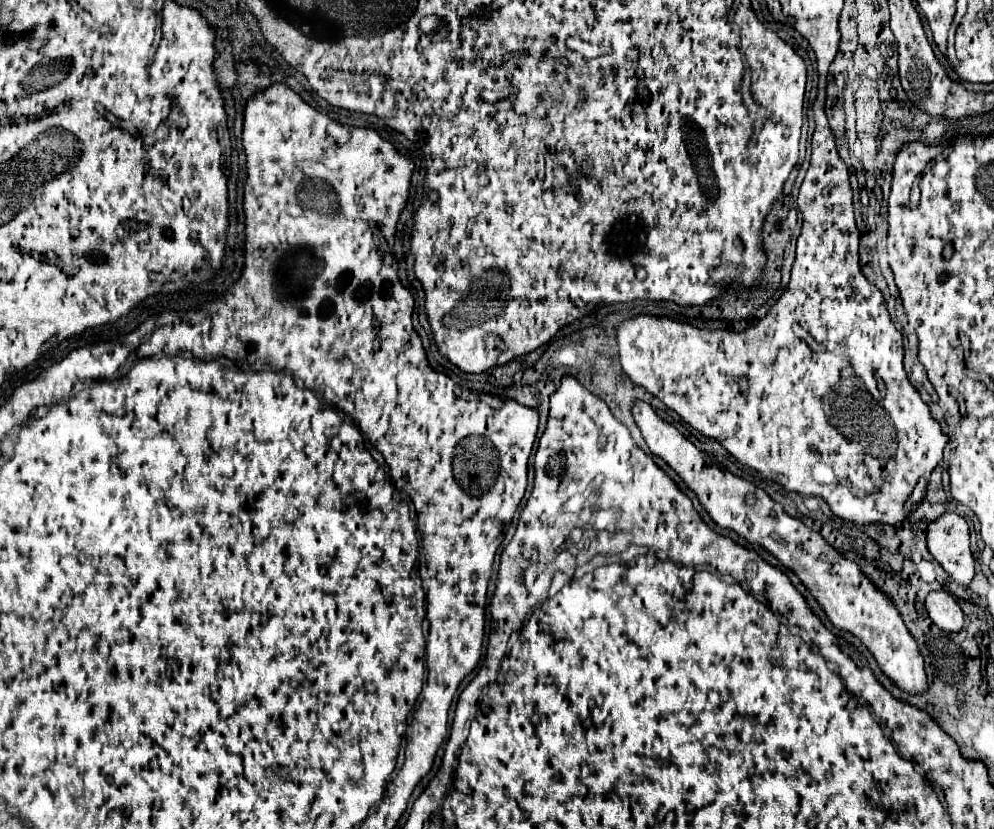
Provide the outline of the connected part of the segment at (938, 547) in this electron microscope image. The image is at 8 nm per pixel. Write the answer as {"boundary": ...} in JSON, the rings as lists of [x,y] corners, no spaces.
{"boundary":[[[945,513],[927,529],[929,553],[953,577],[967,586],[975,579],[975,559],[969,549],[969,525],[957,513]]]}

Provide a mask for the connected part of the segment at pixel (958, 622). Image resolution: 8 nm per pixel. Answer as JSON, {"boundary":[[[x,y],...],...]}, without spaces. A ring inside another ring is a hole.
{"boundary":[[[929,593],[925,607],[927,607],[931,621],[939,629],[943,629],[947,633],[959,633],[963,629],[963,611],[951,595]]]}

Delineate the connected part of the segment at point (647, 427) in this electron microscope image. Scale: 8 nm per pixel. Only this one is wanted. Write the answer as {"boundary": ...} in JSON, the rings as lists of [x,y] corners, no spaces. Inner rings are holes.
{"boundary":[[[635,401],[633,419],[641,429],[641,435],[651,453],[661,457],[683,479],[683,483],[697,495],[703,509],[719,527],[733,529],[749,543],[761,545],[785,567],[789,567],[819,601],[829,621],[837,629],[849,631],[859,637],[875,655],[883,673],[903,691],[923,693],[927,689],[923,657],[919,653],[915,637],[905,627],[895,603],[859,569],[855,561],[845,559],[819,533],[785,513],[785,509],[781,509],[781,505],[773,501],[763,489],[729,471],[721,471],[719,467],[709,465],[705,453],[699,451],[691,441],[687,441],[673,425],[659,419],[649,403]]]}

